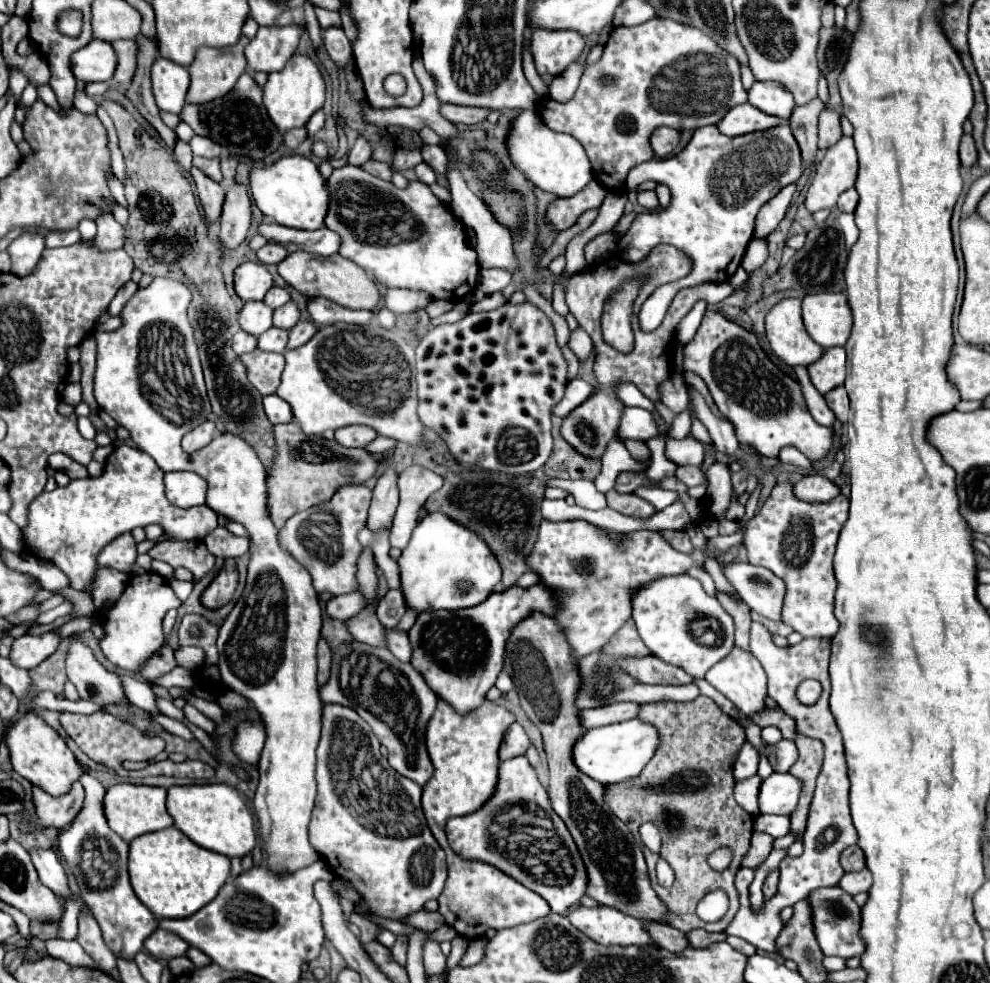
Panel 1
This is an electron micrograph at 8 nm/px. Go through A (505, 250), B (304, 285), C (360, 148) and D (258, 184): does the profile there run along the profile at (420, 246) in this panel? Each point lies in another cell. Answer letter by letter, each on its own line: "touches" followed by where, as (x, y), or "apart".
A: touches (456, 217)
B: touches (361, 267)
C: touches (354, 165)
D: touches (328, 202)

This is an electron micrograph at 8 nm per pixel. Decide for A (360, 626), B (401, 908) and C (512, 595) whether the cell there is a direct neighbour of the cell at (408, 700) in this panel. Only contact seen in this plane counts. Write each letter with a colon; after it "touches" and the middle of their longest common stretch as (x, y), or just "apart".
A: touches (368, 643)
B: touches (359, 715)
C: touches (424, 680)

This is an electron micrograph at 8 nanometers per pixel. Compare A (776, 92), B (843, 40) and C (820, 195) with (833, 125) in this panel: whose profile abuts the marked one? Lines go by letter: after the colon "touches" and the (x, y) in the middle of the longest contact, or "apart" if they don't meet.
A: apart
B: touches (833, 109)
C: touches (835, 142)

